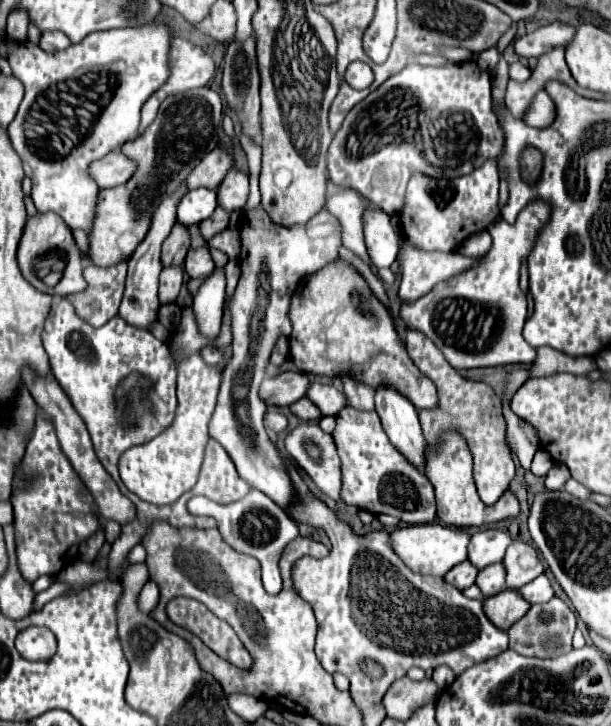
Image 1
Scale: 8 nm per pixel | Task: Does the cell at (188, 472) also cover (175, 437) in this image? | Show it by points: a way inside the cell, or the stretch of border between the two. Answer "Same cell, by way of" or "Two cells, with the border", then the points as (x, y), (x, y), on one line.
Same cell, by way of (170, 459)

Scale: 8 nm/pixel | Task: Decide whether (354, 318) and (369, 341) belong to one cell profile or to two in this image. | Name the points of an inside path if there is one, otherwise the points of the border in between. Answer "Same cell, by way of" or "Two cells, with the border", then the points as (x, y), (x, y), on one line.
Same cell, by way of (360, 330)

